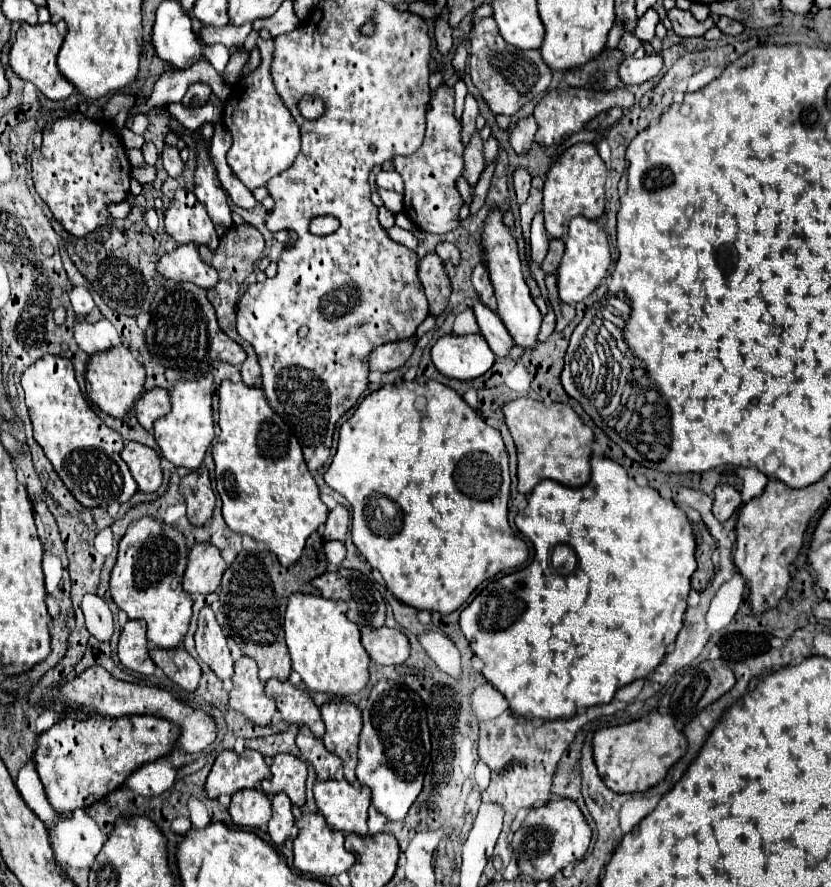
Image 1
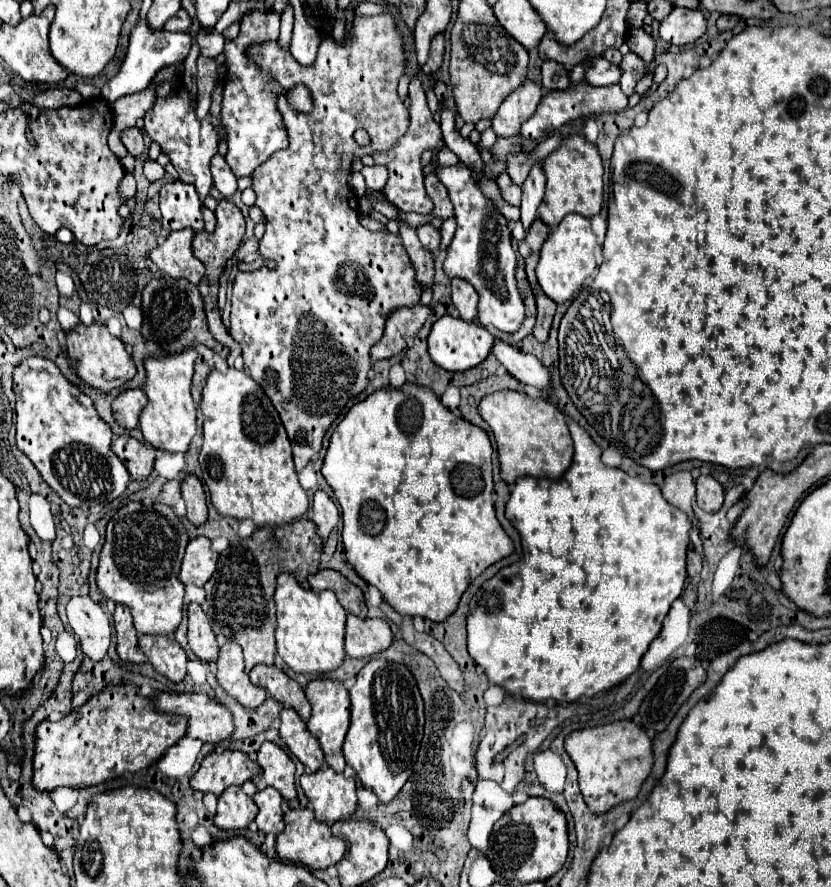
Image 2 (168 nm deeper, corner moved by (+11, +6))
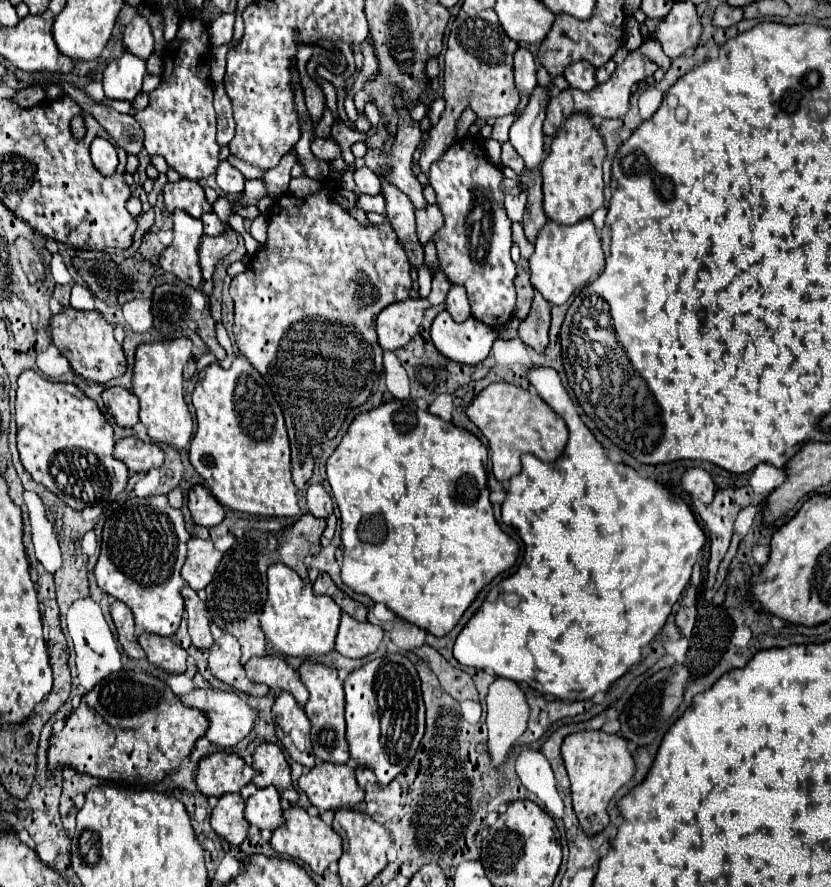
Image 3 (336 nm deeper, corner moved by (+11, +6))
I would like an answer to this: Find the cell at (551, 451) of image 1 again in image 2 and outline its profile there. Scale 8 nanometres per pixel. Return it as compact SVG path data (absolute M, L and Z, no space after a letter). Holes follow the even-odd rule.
M498 390L482 398L478 404L480 416L492 428L500 458L500 478L512 484L518 476L560 478L572 462L574 446L566 416L546 398L530 398L524 392Z

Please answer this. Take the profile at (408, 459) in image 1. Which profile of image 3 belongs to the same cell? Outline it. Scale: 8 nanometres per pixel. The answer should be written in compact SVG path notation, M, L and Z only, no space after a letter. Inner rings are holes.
M390 400L380 404L378 408L372 408L368 412L358 414L350 428L346 430L342 442L336 446L332 456L326 462L326 474L332 488L332 494L336 498L336 504L340 508L340 520L342 520L342 548L344 548L344 560L342 560L342 582L360 592L370 596L374 602L384 602L398 618L416 624L424 630L428 630L434 636L448 634L460 620L460 616L466 612L466 608L472 604L476 594L500 572L514 566L518 558L518 544L508 534L504 534L494 518L492 502L488 500L490 490L486 484L486 468L484 462L488 460L488 450L476 438L474 434L454 426L452 422L444 422L442 418L430 414L426 408L420 408L414 400Z

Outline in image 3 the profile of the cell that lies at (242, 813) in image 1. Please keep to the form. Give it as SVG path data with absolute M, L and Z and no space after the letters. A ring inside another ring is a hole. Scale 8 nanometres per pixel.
M224 794L218 798L218 804L214 806L210 814L212 830L218 836L224 836L230 844L242 844L248 834L248 820L244 818L246 802L240 798L240 794Z

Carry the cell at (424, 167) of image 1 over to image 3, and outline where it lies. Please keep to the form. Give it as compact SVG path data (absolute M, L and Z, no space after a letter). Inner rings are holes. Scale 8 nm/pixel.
M402 108L402 110L400 110L400 120L398 120L398 134L396 134L396 138L394 138L394 142L392 142L392 146L390 146L390 152L368 148L368 152L366 152L366 156L364 156L366 166L372 168L374 172L380 172L382 166L386 168L384 174L382 174L382 178L384 178L388 184L396 186L398 190L402 190L402 192L410 198L410 202L414 204L414 208L426 208L426 206L428 206L428 202L424 200L424 194L422 194L422 184L418 182L418 178L416 178L414 172L412 172L412 154L414 154L414 150L416 150L416 146L418 146L420 140L422 140L420 124L412 120L412 116L410 116L410 112L408 112L406 108Z

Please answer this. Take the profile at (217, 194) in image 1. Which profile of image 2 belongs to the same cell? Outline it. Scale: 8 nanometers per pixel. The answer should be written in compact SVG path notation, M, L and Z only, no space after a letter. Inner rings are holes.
M178 82L176 92L172 96L154 100L154 106L144 114L144 132L170 158L180 180L194 184L200 200L204 200L212 186L210 160L218 152L220 138L208 116L202 120L196 116L196 100L190 96L188 88L182 82Z

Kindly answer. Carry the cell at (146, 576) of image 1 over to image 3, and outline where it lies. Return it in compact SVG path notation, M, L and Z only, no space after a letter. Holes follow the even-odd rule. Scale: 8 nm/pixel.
M166 496L130 498L106 520L94 576L106 594L130 606L138 630L158 636L172 636L178 630L184 612L182 588L186 586L180 568L188 538L182 512L172 508Z

